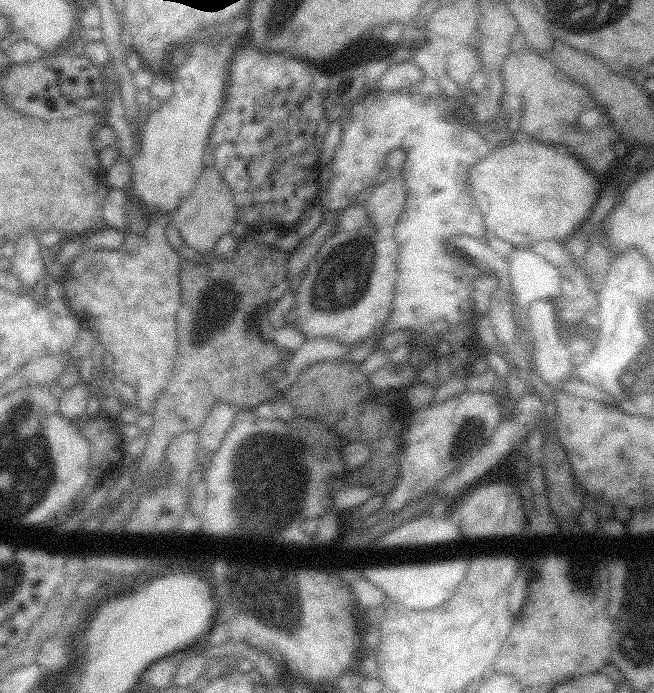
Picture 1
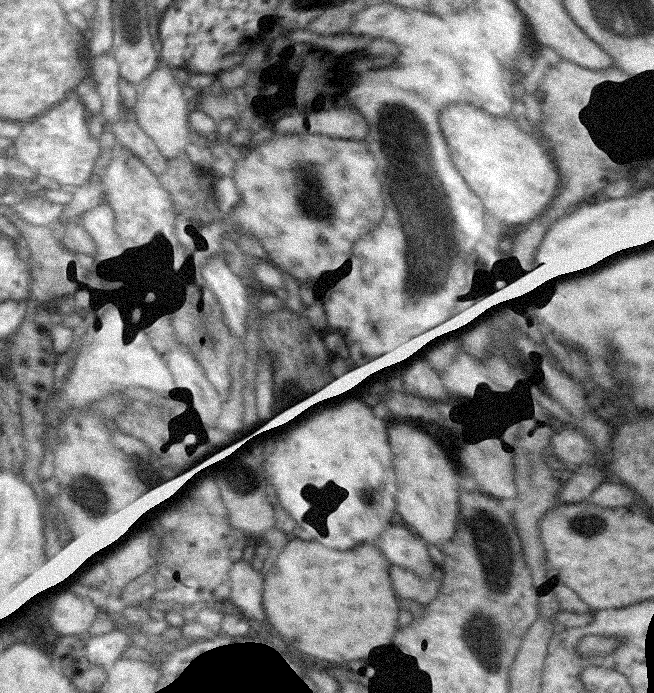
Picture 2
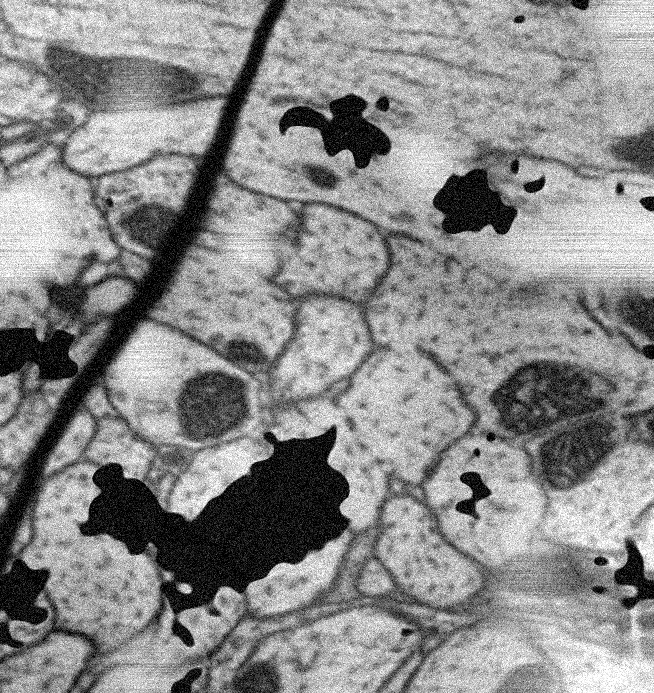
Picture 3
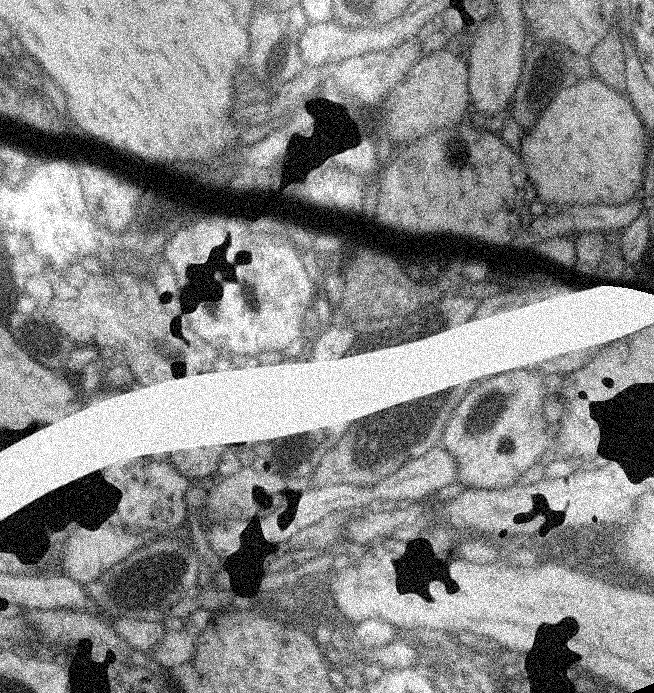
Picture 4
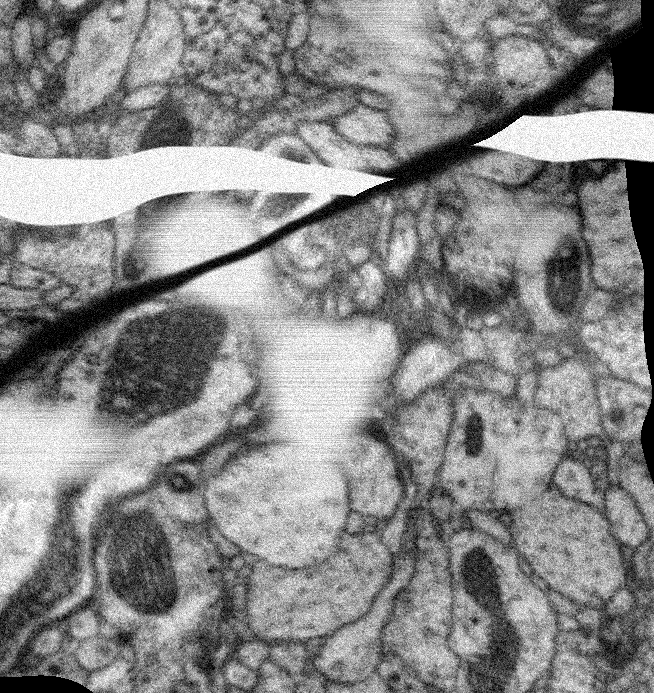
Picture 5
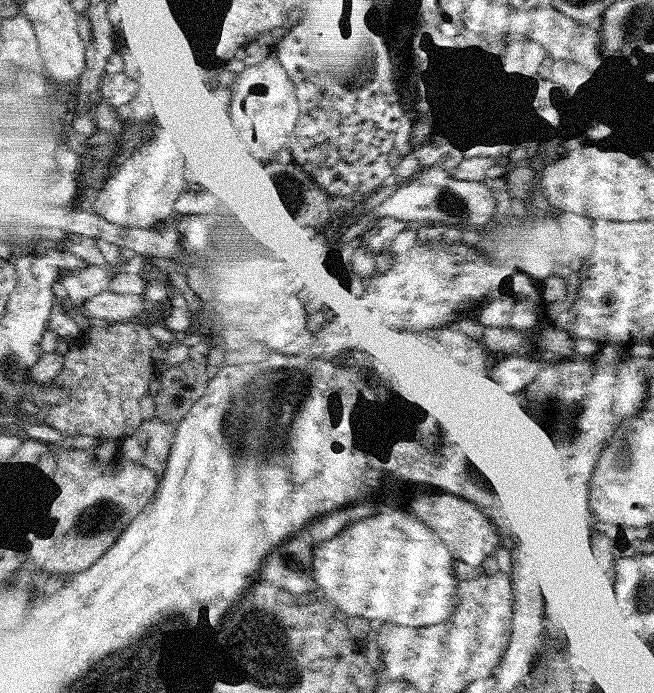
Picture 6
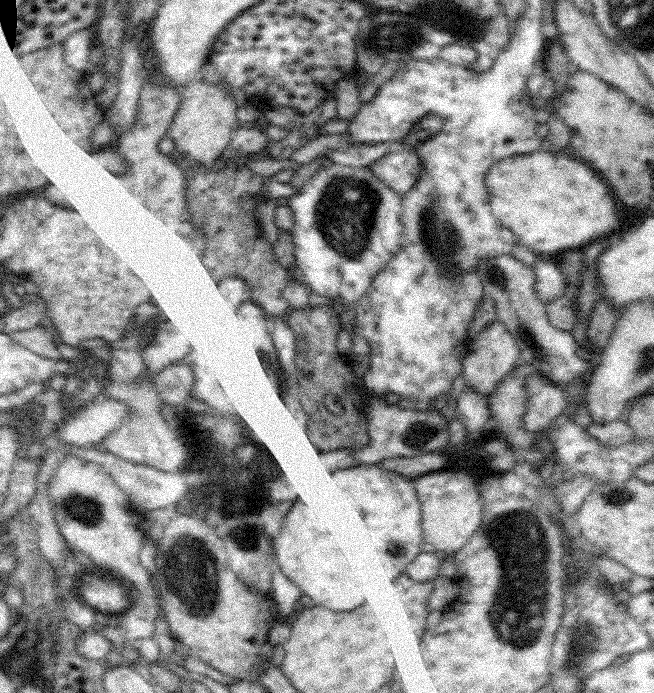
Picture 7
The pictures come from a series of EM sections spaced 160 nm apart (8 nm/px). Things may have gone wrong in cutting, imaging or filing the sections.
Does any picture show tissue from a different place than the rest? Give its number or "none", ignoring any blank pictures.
3

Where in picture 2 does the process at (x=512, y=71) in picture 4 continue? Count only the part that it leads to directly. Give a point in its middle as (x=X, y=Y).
(x=399, y=546)

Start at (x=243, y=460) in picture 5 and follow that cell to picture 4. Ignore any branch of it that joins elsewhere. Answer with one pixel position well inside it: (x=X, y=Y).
(x=451, y=209)

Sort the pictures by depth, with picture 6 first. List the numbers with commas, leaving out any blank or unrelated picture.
6, 5, 1, 7, 2, 4

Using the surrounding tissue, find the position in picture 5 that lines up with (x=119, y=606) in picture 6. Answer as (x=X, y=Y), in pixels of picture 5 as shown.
(x=20, y=521)

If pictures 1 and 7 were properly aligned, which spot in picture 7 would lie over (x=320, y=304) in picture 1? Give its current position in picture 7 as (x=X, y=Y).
(x=324, y=227)

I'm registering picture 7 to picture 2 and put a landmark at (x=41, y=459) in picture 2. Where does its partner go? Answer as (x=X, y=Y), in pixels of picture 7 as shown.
(x=39, y=499)

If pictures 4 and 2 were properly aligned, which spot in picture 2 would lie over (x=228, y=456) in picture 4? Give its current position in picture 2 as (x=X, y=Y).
(x=202, y=129)

